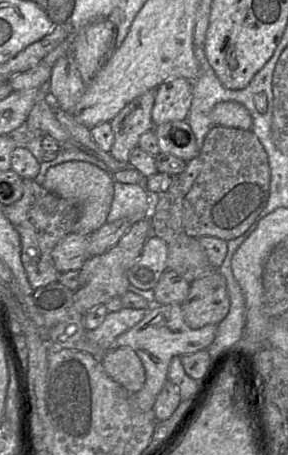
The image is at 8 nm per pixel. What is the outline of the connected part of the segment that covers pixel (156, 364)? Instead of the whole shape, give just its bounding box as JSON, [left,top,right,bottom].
[112,304,217,413]

